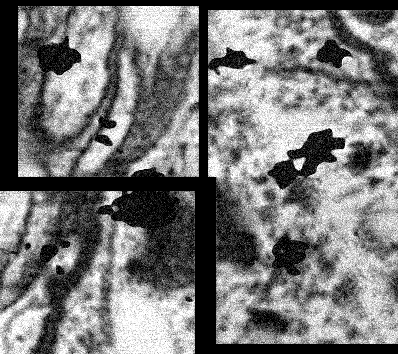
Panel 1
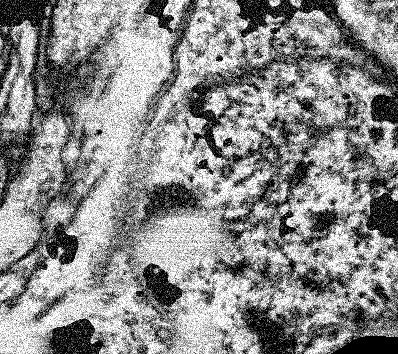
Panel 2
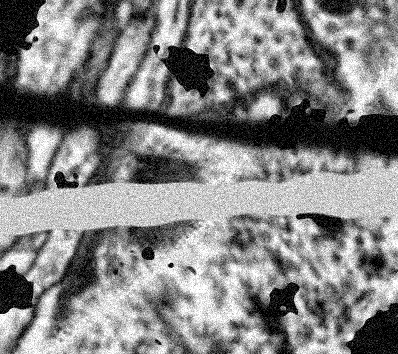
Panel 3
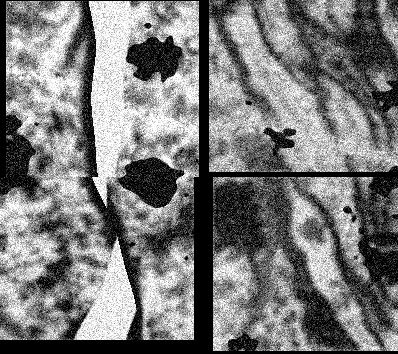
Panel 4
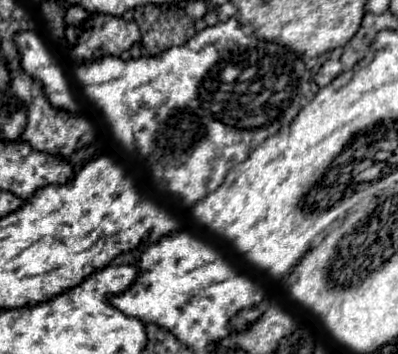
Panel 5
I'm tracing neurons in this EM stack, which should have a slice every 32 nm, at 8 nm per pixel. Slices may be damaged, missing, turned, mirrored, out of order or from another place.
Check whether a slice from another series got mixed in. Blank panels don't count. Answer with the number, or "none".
5

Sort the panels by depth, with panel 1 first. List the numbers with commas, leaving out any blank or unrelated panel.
1, 3, 2, 4

